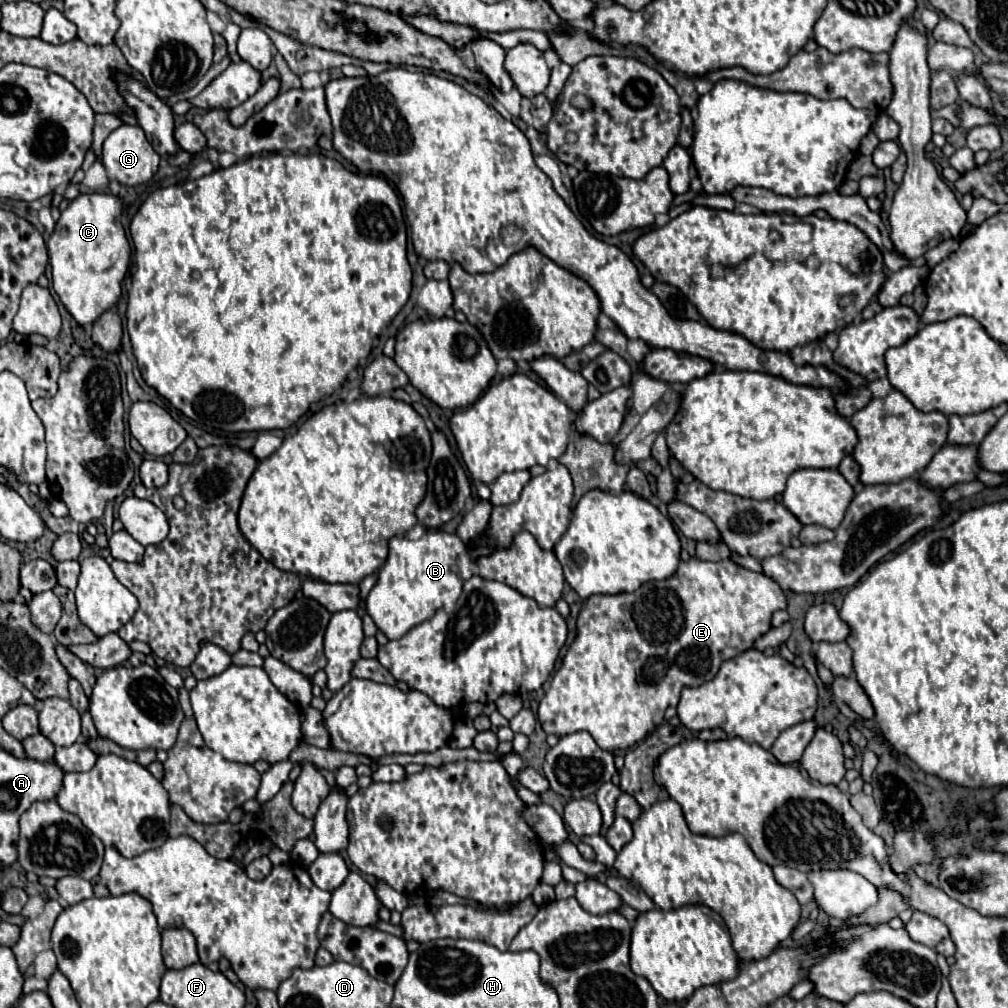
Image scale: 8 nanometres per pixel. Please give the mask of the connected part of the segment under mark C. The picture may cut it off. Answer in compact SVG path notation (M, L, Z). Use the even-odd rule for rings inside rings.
M112 193L78 195L62 211L48 239L54 291L80 325L92 325L102 311L110 309L122 293L122 281L130 263L130 243L120 223L122 201Z

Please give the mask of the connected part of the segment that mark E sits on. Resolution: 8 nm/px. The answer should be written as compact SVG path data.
M690 559L688 563L682 561L676 575L666 579L666 581L648 581L634 593L622 593L622 595L614 595L614 597L612 595L592 595L578 613L576 637L574 637L572 645L568 647L568 651L562 659L562 667L554 673L552 685L546 691L546 695L538 707L538 719L542 723L542 729L546 733L556 733L560 737L564 737L568 733L576 733L576 731L588 731L594 737L594 741L610 753L614 753L618 749L632 749L636 743L640 743L650 731L654 731L664 721L666 707L670 707L670 705L676 707L682 687L698 687L698 685L714 679L720 663L744 653L746 649L750 649L752 643L770 629L772 613L778 609L784 609L784 607L786 607L786 597L784 597L784 591L780 589L780 585L776 581L772 581L770 577L766 577L762 573L744 569L730 559L716 561L716 563L698 561L698 559Z

